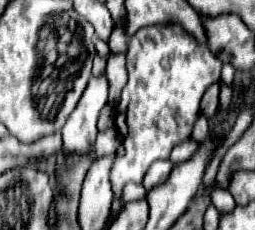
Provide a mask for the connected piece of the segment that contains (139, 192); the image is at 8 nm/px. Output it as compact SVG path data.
M127 184L127 190L123 194L123 202L133 202L133 200L141 200L147 196L147 190L143 184Z

